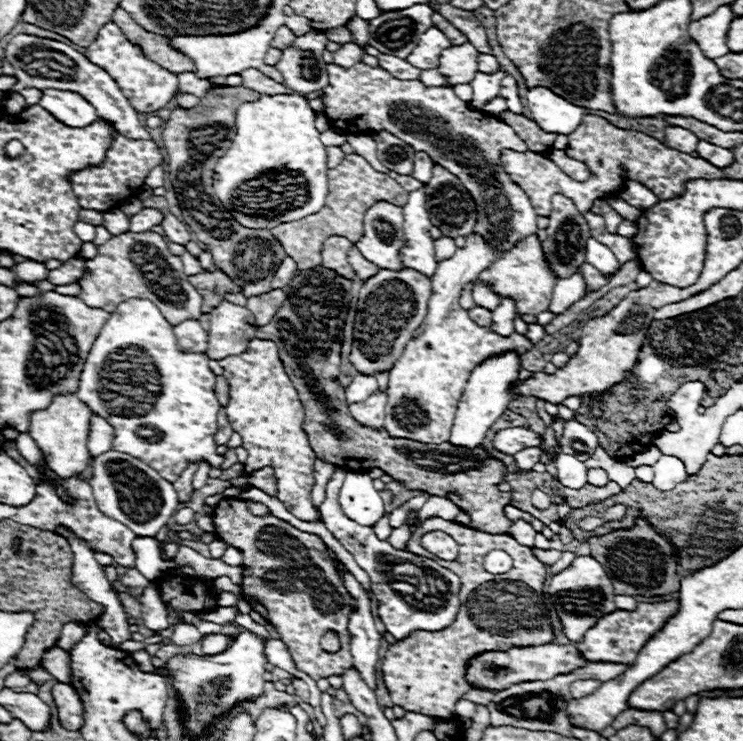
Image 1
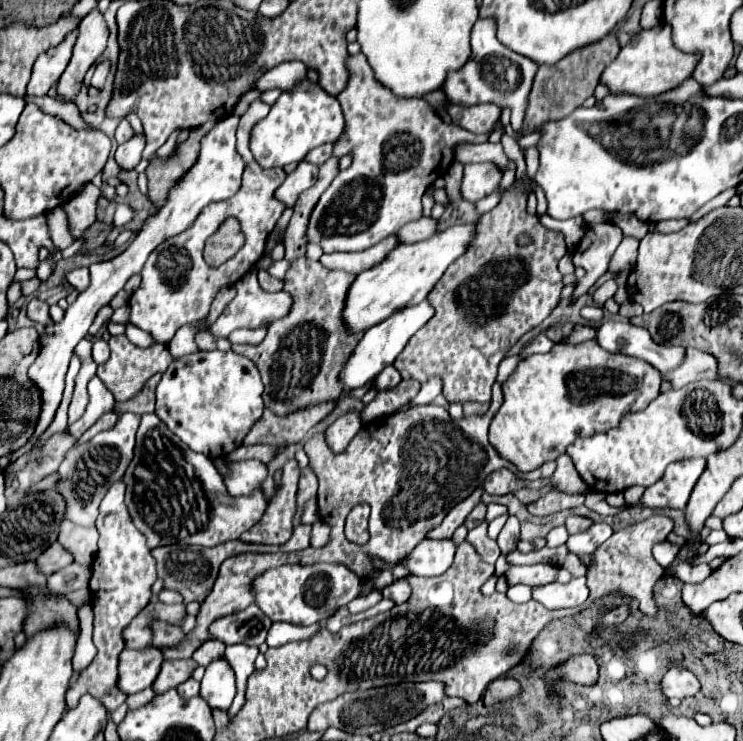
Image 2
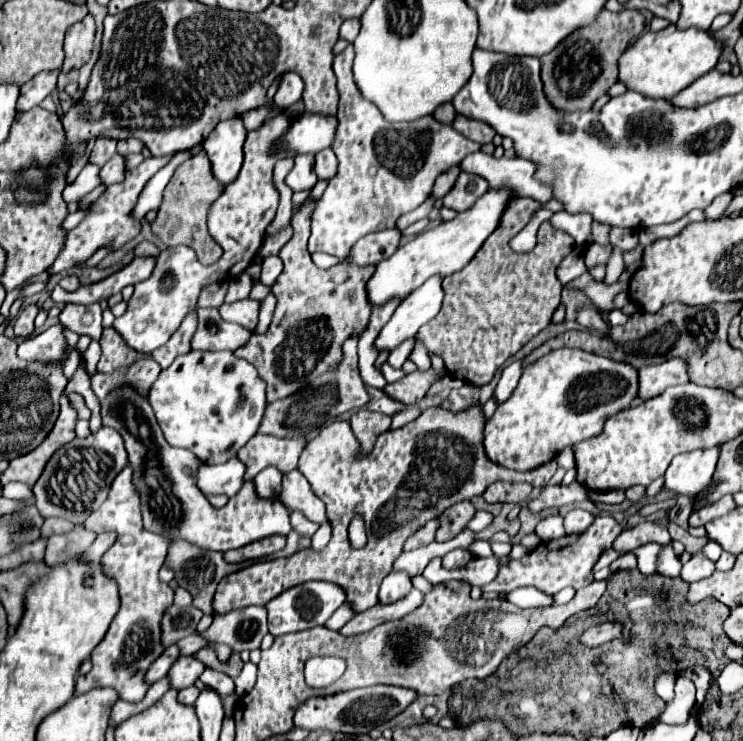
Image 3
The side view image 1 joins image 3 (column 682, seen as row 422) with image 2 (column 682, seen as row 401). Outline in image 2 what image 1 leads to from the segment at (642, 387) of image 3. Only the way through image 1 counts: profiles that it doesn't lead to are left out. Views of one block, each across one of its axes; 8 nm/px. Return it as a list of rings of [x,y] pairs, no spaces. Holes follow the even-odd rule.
[[[688,348],[684,364],[680,368],[676,368],[674,372],[664,374],[662,378],[670,380],[674,388],[682,388],[682,386],[698,382],[698,380],[716,380],[718,378],[718,362],[708,352]]]

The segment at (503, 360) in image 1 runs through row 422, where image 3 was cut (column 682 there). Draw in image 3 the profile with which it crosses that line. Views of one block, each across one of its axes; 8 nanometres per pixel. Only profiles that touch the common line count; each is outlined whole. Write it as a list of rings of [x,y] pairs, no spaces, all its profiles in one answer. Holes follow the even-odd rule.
[[[720,446],[678,454],[666,470],[664,488],[688,496],[694,496],[694,492],[702,492],[702,488],[710,484],[710,476],[714,474],[718,454]]]

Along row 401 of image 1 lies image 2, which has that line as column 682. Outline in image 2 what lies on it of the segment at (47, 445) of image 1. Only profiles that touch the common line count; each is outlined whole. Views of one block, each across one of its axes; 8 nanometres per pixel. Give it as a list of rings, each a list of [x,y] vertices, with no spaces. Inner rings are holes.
[[[658,24],[650,30],[642,30],[636,34],[616,56],[616,60],[602,72],[600,84],[608,86],[612,94],[634,94],[634,96],[658,96],[674,86],[678,86],[682,80],[690,78],[690,72],[694,70],[694,64],[698,62],[698,56],[684,54],[674,48],[670,38],[670,26]]]

